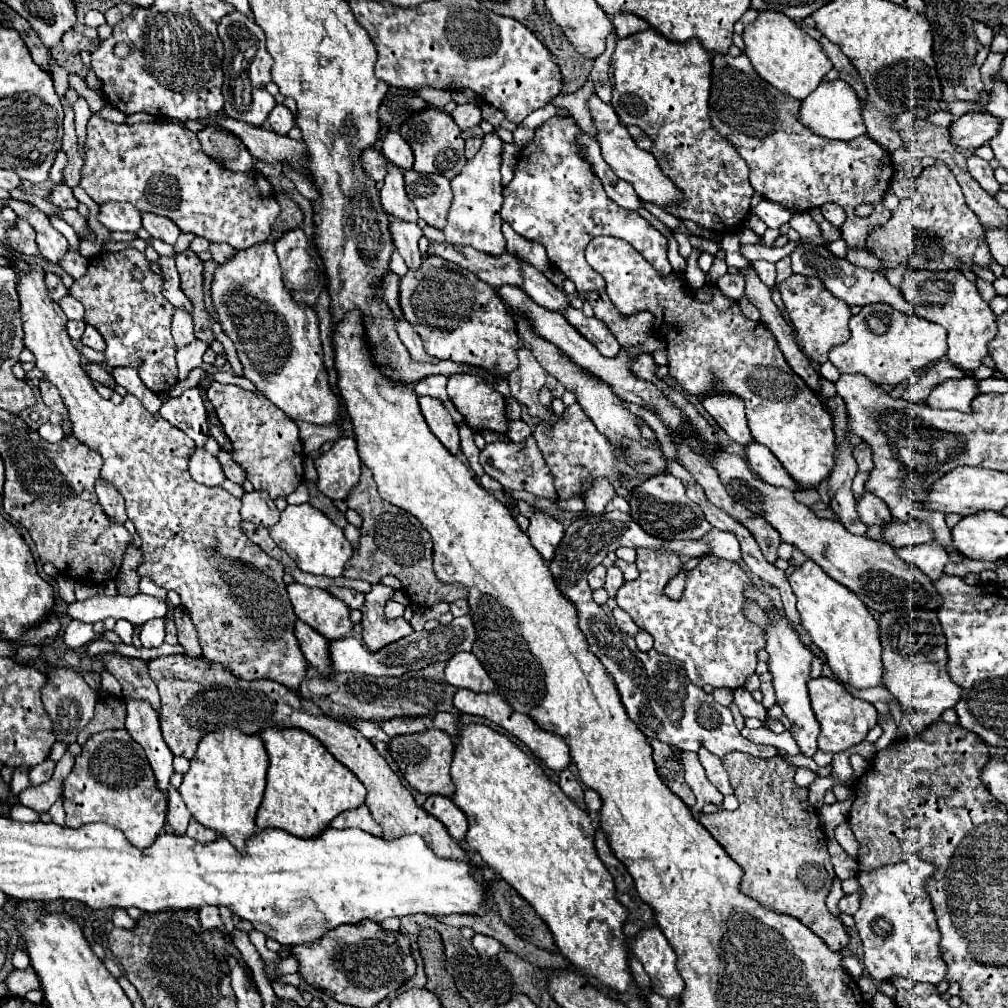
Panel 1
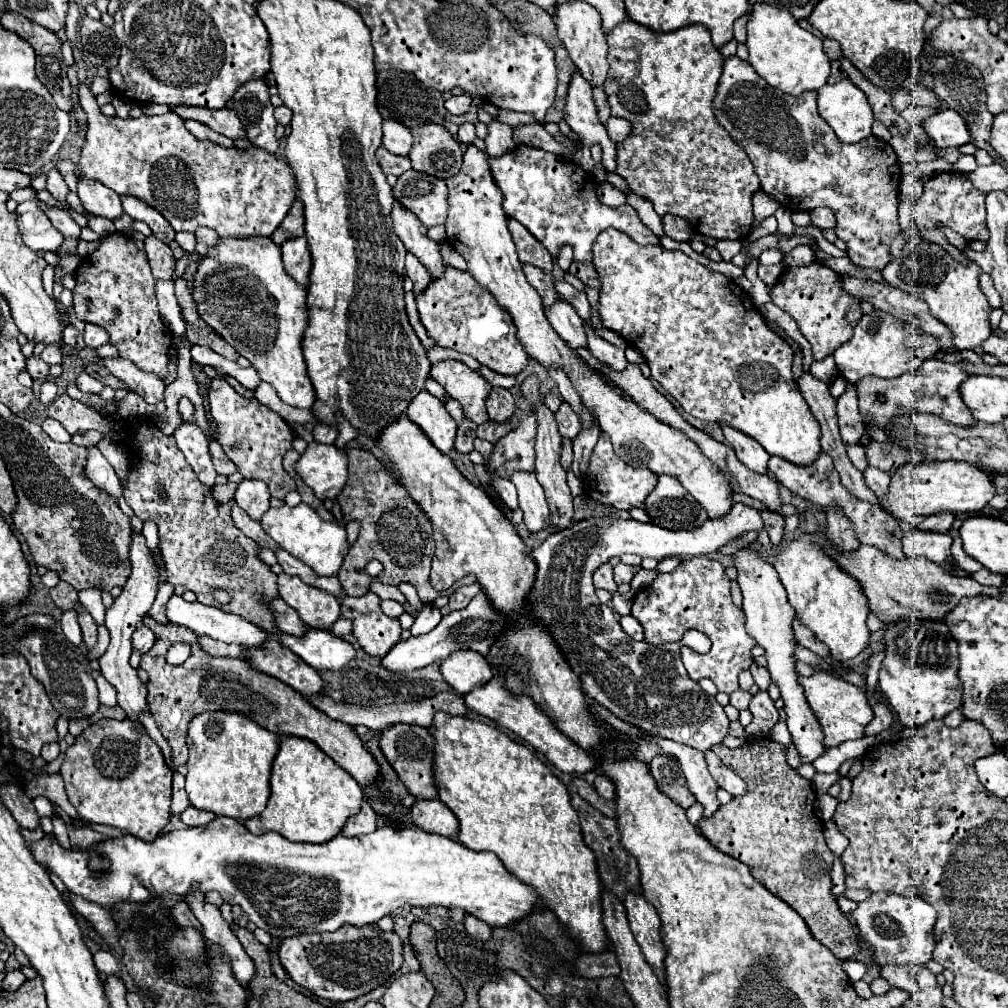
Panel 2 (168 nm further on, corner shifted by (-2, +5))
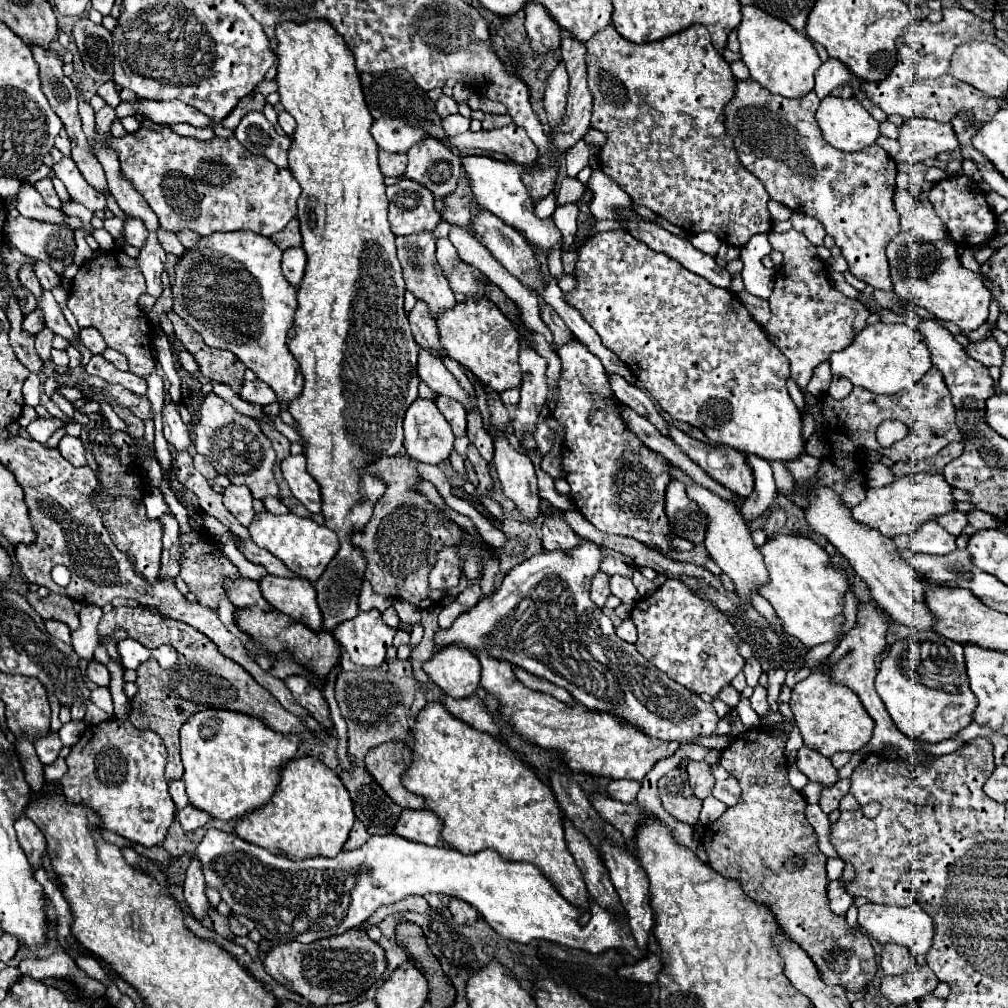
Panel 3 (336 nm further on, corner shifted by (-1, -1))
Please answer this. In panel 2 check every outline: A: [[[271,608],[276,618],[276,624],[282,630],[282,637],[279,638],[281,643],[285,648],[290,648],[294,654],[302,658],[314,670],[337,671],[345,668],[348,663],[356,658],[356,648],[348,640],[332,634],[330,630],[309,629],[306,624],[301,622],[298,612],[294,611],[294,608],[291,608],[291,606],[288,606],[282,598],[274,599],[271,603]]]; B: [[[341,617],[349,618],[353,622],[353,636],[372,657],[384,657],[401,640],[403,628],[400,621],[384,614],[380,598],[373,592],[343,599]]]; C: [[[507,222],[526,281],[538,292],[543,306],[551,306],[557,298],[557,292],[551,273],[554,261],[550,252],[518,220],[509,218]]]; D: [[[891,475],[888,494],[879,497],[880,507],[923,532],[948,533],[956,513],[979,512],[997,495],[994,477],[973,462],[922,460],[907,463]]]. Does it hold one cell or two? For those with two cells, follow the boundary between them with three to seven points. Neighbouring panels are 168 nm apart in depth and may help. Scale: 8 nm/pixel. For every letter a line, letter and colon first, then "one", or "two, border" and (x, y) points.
A: two, border (309, 630), (301, 636), (282, 633)
B: one
C: two, border (522, 263), (526, 262), (537, 265), (550, 273)
D: two, border (954, 514), (950, 511), (937, 511), (927, 515), (916, 527)

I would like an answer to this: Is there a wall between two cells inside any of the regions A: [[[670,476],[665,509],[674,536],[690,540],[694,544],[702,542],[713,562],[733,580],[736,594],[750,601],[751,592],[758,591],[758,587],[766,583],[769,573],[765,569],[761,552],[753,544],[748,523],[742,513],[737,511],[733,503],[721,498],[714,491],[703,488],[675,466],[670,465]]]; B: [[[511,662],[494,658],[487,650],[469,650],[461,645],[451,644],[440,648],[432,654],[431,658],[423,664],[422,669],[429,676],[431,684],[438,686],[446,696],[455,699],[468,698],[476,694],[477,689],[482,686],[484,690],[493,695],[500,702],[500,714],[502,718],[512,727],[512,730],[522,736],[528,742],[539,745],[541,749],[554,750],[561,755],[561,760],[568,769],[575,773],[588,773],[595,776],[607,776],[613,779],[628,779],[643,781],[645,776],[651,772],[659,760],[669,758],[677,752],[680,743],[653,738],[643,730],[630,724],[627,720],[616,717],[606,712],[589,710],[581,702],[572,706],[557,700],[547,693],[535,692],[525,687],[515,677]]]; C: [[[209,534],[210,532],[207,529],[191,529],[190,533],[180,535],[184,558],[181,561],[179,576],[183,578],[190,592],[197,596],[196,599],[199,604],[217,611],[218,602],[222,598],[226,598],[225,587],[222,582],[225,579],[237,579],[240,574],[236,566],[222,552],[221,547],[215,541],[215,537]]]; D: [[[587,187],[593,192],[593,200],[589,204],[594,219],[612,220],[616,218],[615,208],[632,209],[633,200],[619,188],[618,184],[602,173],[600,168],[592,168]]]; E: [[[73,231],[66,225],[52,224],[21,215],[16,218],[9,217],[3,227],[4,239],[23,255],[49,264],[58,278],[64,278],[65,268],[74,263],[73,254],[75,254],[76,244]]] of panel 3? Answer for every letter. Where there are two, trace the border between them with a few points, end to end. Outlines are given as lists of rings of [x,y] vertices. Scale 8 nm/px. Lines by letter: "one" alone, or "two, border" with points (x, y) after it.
A: two, border (671, 479), (680, 479), (687, 485), (687, 495), (704, 513), (707, 527), (703, 542)
B: two, border (474, 651), (474, 656), (480, 665), (480, 685)
C: one
D: one
E: one

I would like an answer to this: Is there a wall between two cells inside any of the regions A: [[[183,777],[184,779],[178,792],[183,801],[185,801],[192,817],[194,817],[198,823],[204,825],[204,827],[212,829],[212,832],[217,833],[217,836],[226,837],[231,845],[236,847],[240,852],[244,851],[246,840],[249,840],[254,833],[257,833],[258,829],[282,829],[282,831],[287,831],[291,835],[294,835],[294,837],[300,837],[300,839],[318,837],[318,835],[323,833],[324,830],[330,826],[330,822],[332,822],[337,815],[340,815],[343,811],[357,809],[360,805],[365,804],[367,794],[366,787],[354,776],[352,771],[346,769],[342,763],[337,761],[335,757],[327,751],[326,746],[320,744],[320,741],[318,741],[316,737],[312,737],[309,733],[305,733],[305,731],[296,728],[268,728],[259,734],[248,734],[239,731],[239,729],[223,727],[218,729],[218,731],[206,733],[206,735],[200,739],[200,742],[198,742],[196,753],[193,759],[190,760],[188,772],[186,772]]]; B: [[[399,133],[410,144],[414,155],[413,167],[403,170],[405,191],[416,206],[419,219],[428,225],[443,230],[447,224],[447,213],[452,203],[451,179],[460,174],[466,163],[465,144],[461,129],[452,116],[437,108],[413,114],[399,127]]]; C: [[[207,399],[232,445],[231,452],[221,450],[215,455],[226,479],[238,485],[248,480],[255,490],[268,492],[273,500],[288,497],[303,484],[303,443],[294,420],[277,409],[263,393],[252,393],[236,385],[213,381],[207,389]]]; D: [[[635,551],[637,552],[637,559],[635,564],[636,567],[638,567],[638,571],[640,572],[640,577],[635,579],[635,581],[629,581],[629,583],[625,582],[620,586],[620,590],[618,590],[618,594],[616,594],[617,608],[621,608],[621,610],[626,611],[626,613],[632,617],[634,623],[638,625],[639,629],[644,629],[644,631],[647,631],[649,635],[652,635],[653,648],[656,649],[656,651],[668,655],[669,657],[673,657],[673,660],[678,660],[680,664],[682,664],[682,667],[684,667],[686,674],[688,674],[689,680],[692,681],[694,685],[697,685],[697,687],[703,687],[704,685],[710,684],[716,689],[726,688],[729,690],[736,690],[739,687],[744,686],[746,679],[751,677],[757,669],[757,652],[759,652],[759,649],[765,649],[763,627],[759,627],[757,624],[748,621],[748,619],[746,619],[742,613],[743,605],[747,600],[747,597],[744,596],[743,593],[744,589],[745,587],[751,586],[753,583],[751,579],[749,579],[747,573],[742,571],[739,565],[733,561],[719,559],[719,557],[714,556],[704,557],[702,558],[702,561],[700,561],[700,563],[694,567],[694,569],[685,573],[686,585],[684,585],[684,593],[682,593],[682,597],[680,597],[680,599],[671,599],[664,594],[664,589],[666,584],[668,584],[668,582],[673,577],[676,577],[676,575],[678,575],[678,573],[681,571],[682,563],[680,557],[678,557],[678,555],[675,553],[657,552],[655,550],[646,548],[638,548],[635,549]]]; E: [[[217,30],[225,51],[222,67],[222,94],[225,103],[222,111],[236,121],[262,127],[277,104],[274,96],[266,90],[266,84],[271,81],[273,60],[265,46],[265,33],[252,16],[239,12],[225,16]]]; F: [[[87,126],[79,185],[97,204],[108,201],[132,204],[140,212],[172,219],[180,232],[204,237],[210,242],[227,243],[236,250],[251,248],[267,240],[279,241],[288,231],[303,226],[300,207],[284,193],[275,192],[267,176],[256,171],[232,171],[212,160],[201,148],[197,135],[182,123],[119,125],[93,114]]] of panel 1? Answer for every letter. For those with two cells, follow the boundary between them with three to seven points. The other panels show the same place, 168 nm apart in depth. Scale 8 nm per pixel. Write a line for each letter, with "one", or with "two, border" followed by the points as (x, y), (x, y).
A: two, border (259, 734), (267, 753), (268, 766), (264, 792), (254, 820), (258, 828)
B: two, border (412, 169), (423, 173), (439, 173), (450, 180)
C: two, border (231, 452), (231, 458), (243, 470), (246, 479)
D: one
E: one
F: two, border (275, 192), (275, 200), (280, 210), (271, 226), (268, 235), (269, 239)

